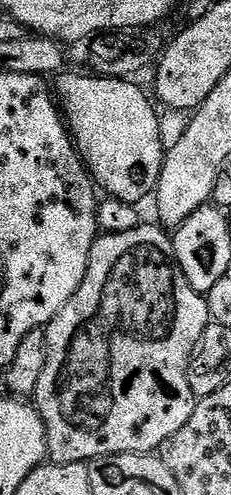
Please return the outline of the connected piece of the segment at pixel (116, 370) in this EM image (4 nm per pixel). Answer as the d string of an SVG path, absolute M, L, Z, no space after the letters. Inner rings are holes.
M141 223L139 228L126 230L126 234L109 232L97 235L96 241L92 243L88 269L82 278L82 286L78 286L70 302L66 302L66 306L62 306L62 310L58 310L55 318L44 328L46 366L42 370L42 378L38 378L34 407L44 423L48 439L47 459L51 463L83 464L99 456L113 456L127 452L155 453L171 436L178 434L178 430L182 430L182 426L190 422L190 414L194 414L198 397L190 390L188 361L190 354L199 346L202 334L210 322L208 301L198 290L194 290L194 286L190 286L190 282L186 282L186 274L182 274L176 261L172 236L163 227L152 224Z

